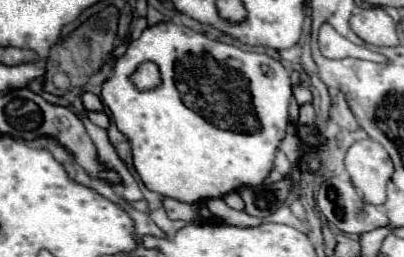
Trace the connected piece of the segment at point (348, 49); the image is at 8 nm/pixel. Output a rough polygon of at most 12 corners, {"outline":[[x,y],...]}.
{"outline":[[328,23],[320,27],[318,45],[328,59],[362,57],[364,49],[338,35]]}

